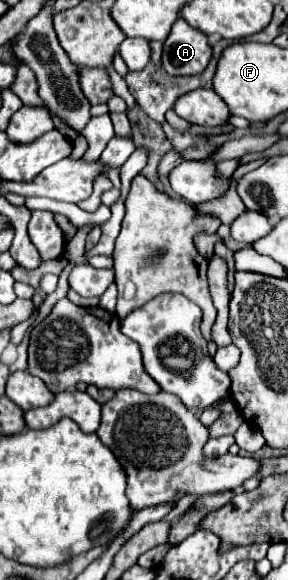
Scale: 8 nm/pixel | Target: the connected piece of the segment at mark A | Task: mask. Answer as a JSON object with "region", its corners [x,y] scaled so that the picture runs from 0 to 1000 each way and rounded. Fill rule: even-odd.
{"region":[[[618,31],[569,69],[563,86],[563,117],[597,131],[660,131],[694,128],[736,100],[736,83],[722,66],[660,48],[646,34]]]}

